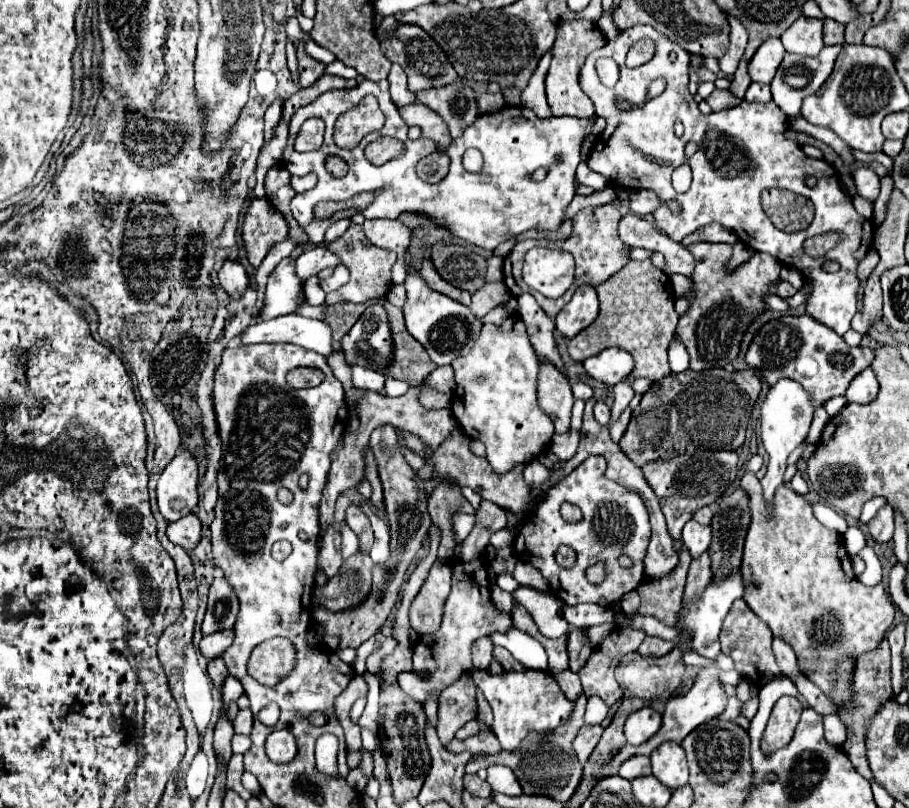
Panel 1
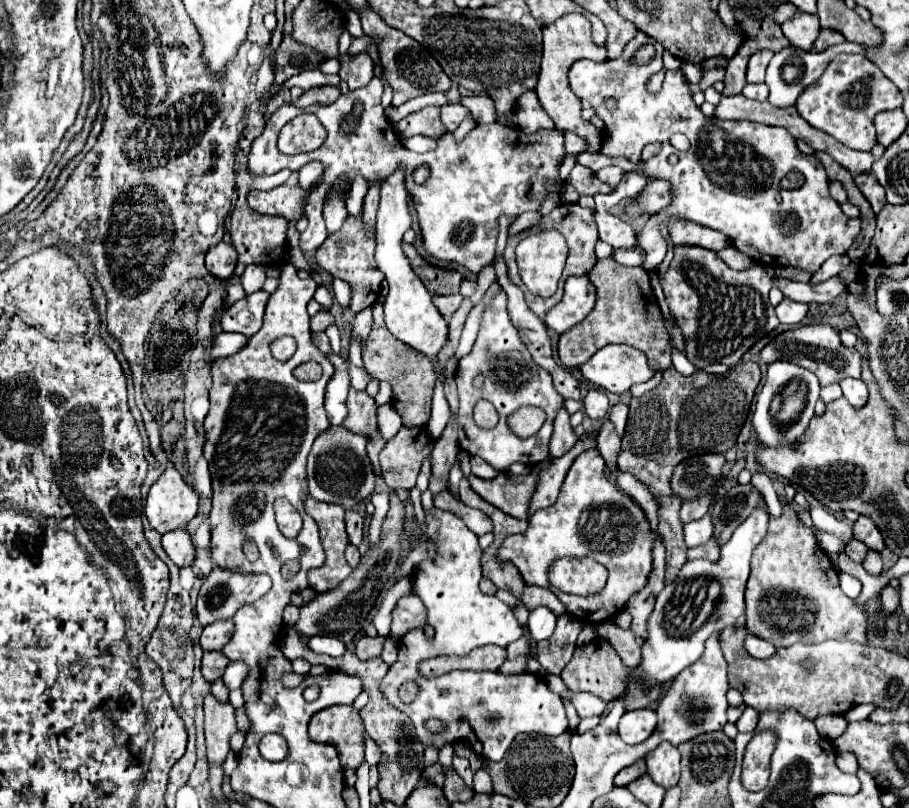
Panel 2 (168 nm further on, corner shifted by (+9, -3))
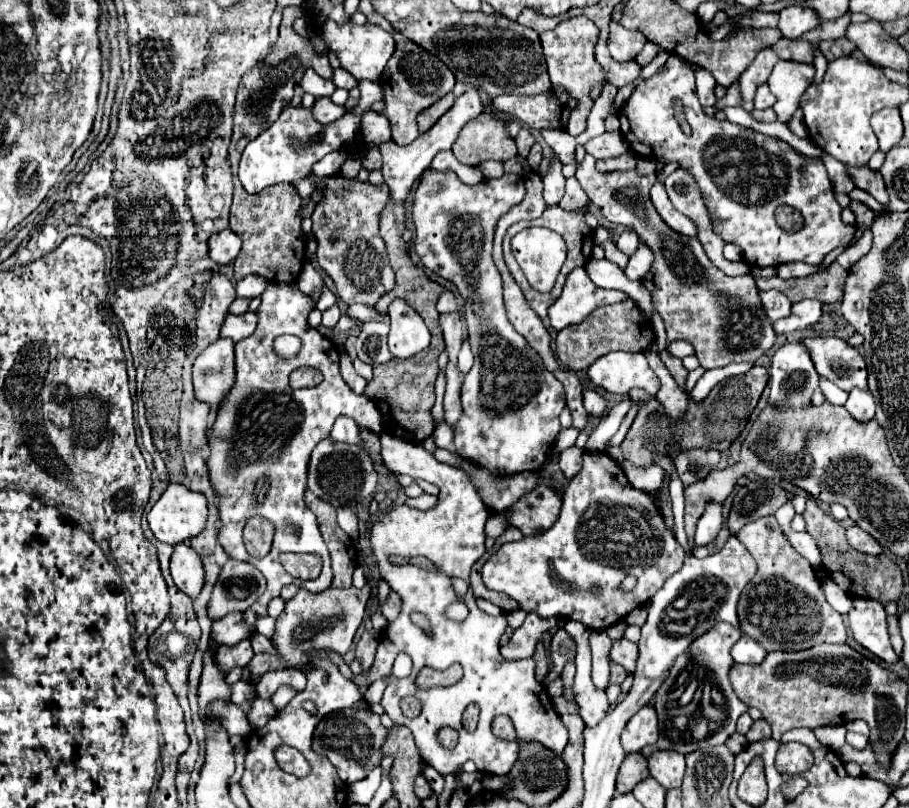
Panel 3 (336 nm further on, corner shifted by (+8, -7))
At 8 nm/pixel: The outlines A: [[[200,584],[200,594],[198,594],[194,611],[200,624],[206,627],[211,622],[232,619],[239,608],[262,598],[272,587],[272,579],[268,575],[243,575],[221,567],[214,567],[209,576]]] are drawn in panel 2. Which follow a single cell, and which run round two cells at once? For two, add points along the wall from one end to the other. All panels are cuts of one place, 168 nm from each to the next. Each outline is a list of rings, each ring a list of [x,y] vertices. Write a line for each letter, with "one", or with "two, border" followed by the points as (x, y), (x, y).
A: one

